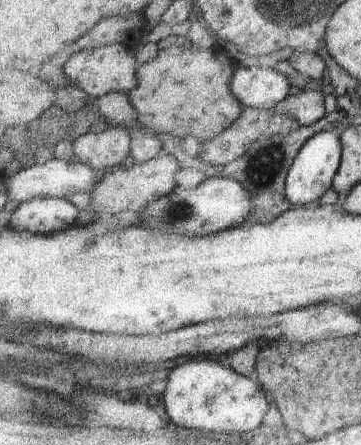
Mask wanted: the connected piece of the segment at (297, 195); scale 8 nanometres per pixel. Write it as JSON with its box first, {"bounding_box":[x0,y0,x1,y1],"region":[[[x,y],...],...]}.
{"bounding_box":[286,129,343,205],"region":[[[337,129],[319,132],[311,137],[293,162],[286,183],[286,196],[293,205],[307,205],[317,203],[331,187],[343,159],[343,143],[341,143],[341,132]]]}

